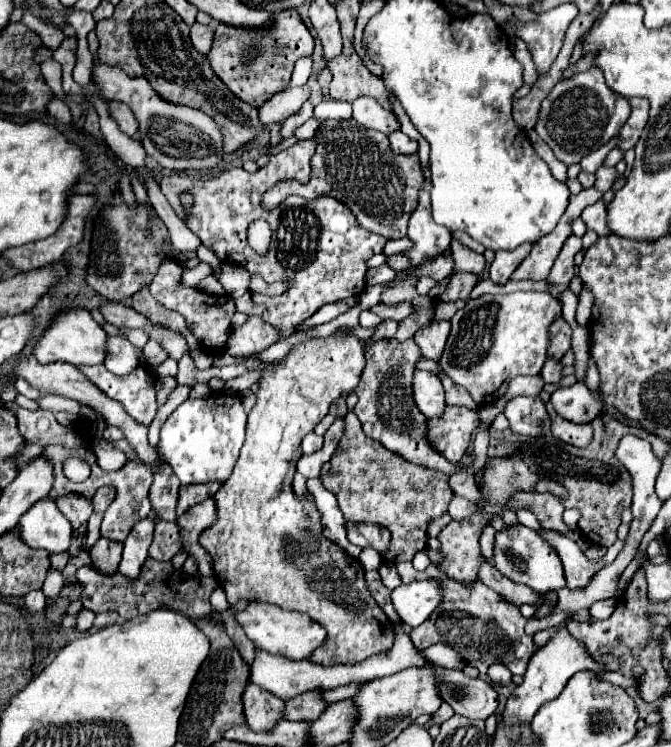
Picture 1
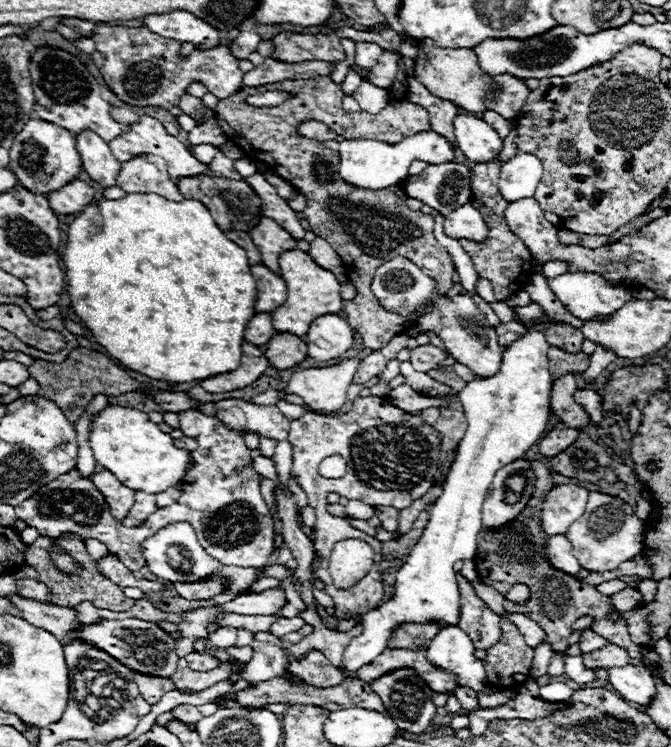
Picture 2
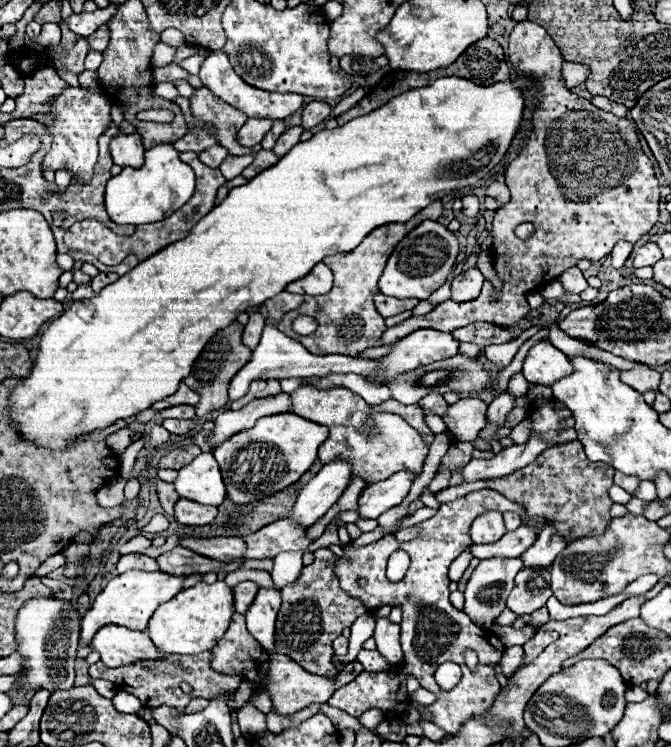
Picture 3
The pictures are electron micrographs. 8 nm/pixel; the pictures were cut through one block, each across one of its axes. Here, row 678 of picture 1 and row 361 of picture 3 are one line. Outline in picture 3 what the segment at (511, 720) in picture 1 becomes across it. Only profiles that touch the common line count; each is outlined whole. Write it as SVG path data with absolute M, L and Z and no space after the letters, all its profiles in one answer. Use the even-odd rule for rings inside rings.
M542 340L542 342L536 342L528 350L522 374L528 382L550 386L558 378L572 374L572 370L574 368L570 366L570 360L566 358L566 354L560 352L558 348L554 348L550 342Z

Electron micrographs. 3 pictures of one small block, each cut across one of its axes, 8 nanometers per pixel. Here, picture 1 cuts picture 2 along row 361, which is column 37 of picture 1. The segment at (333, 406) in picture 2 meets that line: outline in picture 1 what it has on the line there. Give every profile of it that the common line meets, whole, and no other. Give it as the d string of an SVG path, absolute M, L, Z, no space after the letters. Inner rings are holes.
M70 310L62 312L56 322L50 326L50 330L38 340L34 348L34 356L40 364L50 364L50 362L68 362L74 366L96 366L102 364L108 350L106 350L106 338L108 334L104 328L92 318L88 310Z

